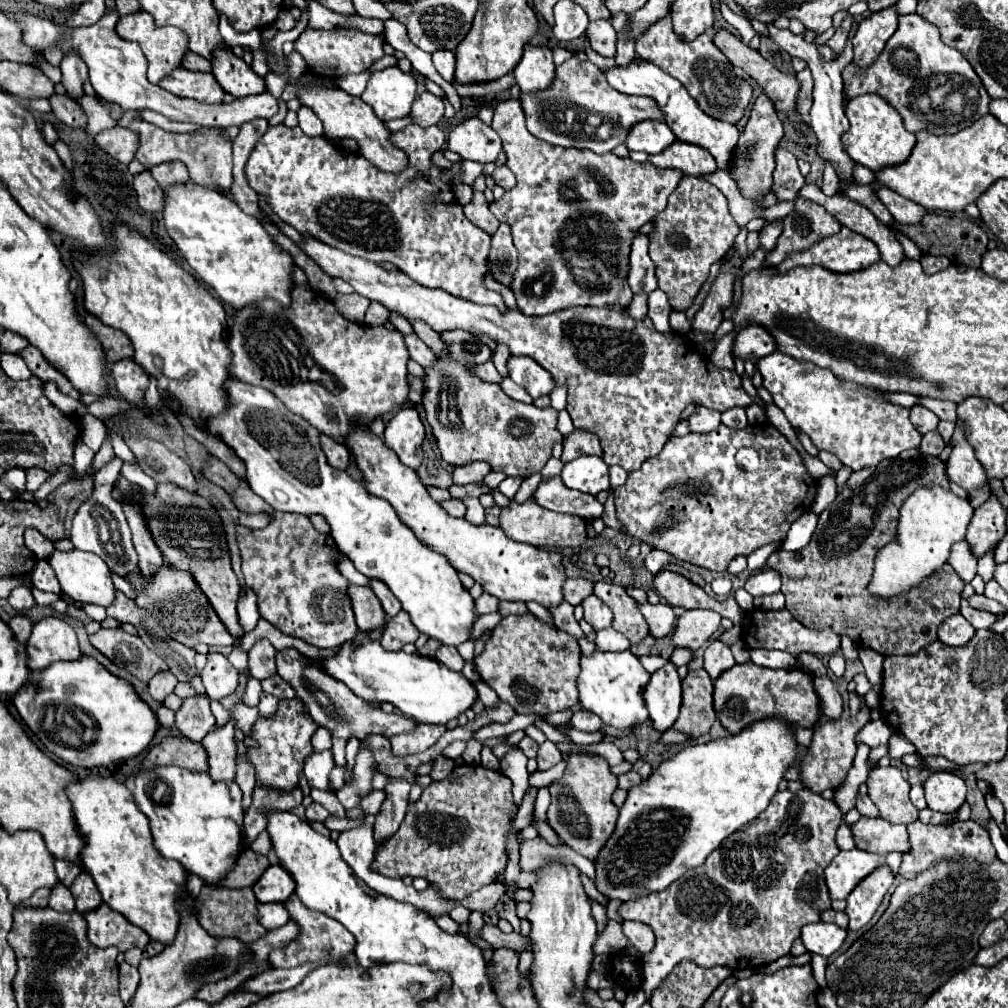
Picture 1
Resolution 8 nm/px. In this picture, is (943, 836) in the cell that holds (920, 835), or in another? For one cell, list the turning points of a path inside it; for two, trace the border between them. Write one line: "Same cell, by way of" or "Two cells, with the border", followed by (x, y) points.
Same cell, by way of (933, 840)

